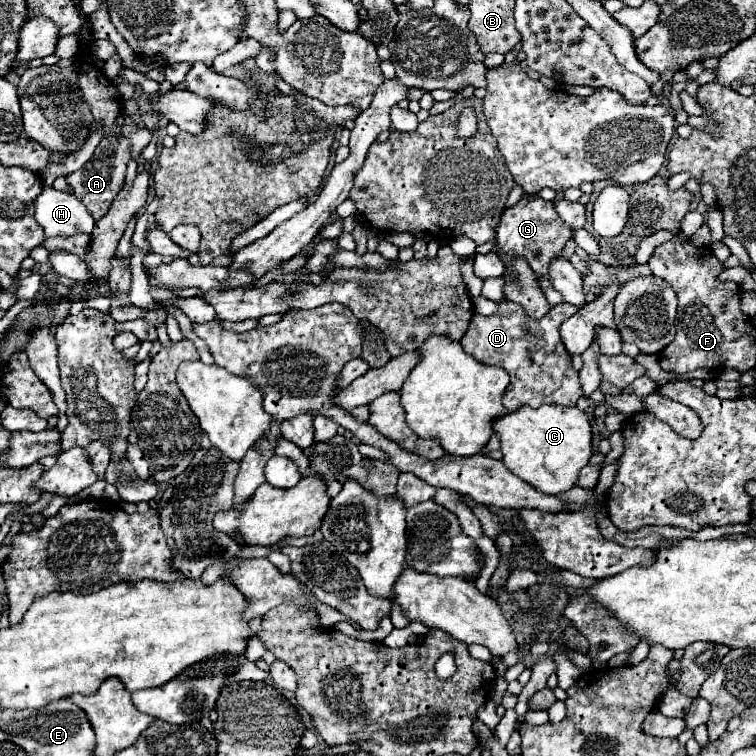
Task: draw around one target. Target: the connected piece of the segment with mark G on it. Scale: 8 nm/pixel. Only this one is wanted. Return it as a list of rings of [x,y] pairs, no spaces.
[[[523,194],[523,198],[507,208],[501,214],[501,222],[497,226],[497,246],[507,254],[507,256],[523,256],[529,266],[535,270],[537,276],[547,274],[547,264],[551,256],[561,254],[565,242],[571,238],[571,230],[567,224],[557,216],[555,204],[541,200],[535,194]]]

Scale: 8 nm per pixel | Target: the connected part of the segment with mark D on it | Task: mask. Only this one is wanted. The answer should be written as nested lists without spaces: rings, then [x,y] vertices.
[[[511,300],[497,302],[499,310],[493,316],[473,314],[469,320],[469,328],[461,338],[461,346],[469,352],[475,360],[483,364],[501,366],[509,372],[511,382],[507,392],[503,394],[503,406],[507,412],[517,410],[519,406],[541,406],[541,404],[561,404],[561,406],[575,406],[577,398],[581,396],[581,384],[577,378],[577,370],[571,364],[569,352],[559,338],[559,326],[563,320],[573,316],[579,308],[571,304],[555,304],[551,312],[547,312],[541,320],[533,320],[525,314],[519,304]]]

